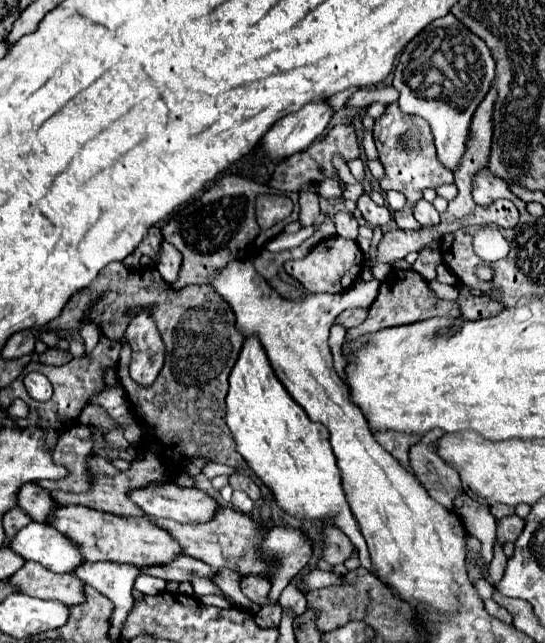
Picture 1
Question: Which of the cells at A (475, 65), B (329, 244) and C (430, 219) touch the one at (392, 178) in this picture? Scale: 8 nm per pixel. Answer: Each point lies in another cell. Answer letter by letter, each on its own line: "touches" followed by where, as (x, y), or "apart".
A: touches (431, 132)
B: apart
C: touches (413, 213)

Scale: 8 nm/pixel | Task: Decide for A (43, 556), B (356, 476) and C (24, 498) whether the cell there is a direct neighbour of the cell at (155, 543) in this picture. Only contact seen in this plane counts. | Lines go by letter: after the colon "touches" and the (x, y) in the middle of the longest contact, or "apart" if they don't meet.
A: touches (69, 538)
B: apart
C: touches (52, 513)

